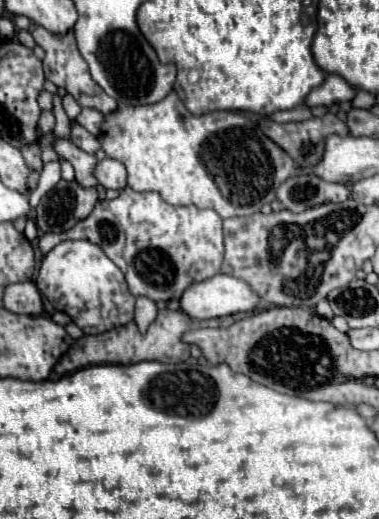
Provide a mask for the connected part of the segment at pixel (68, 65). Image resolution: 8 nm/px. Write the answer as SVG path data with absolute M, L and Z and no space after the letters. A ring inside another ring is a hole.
M35 27L33 37L35 37L37 45L45 49L43 71L45 71L47 79L51 79L57 87L63 87L67 93L71 93L81 107L93 107L93 109L99 109L101 113L111 113L117 109L117 101L113 97L105 95L105 91L101 91L101 87L97 87L93 77L89 75L89 67L77 49L73 31L67 31L65 35L55 35L43 27Z

